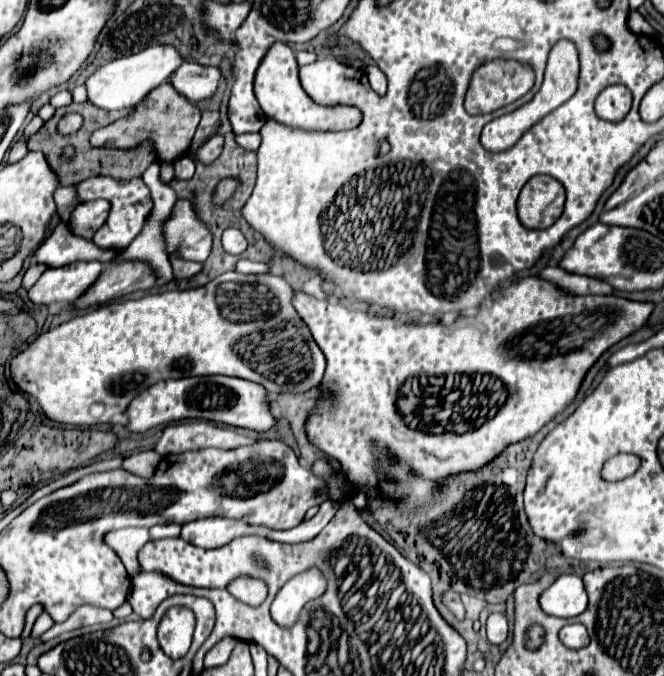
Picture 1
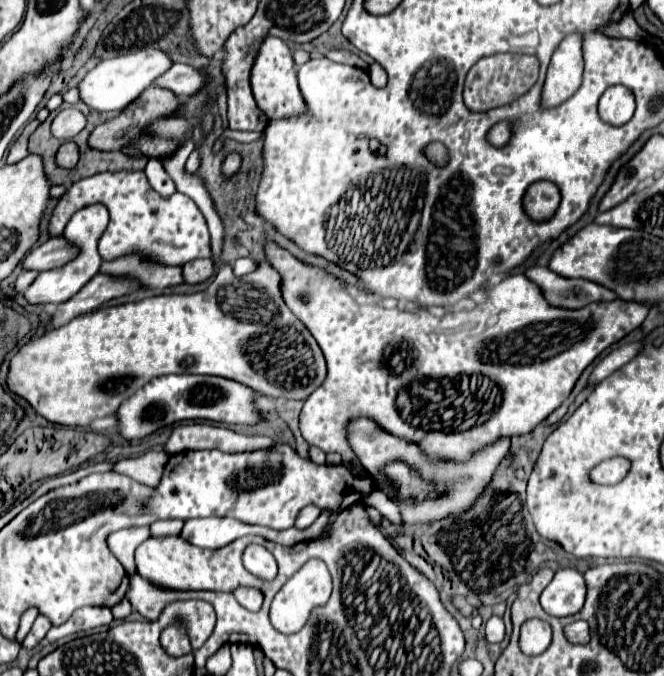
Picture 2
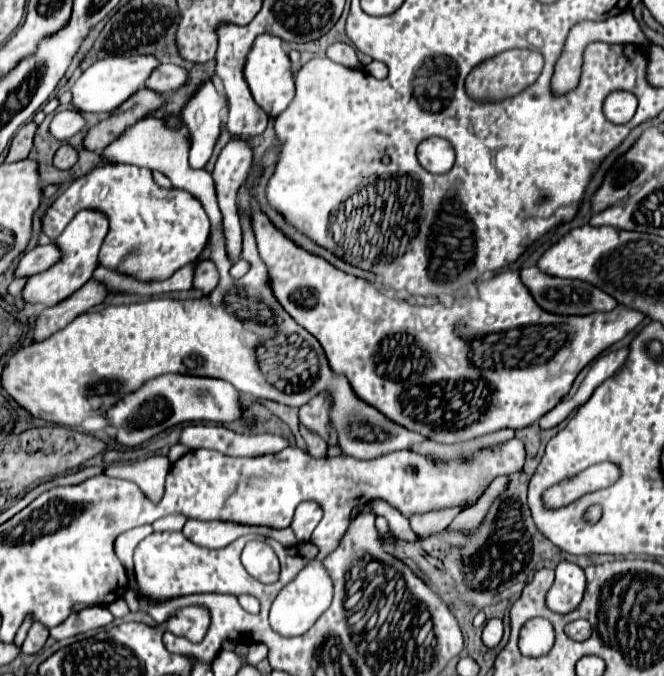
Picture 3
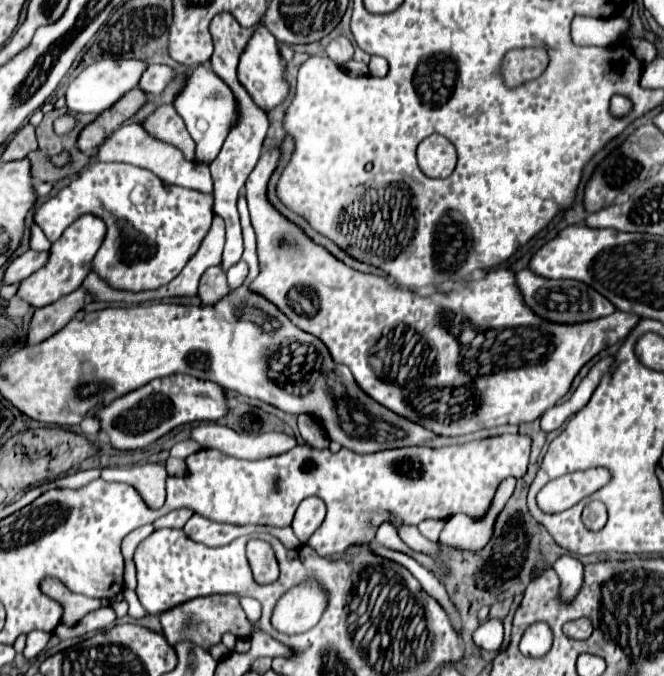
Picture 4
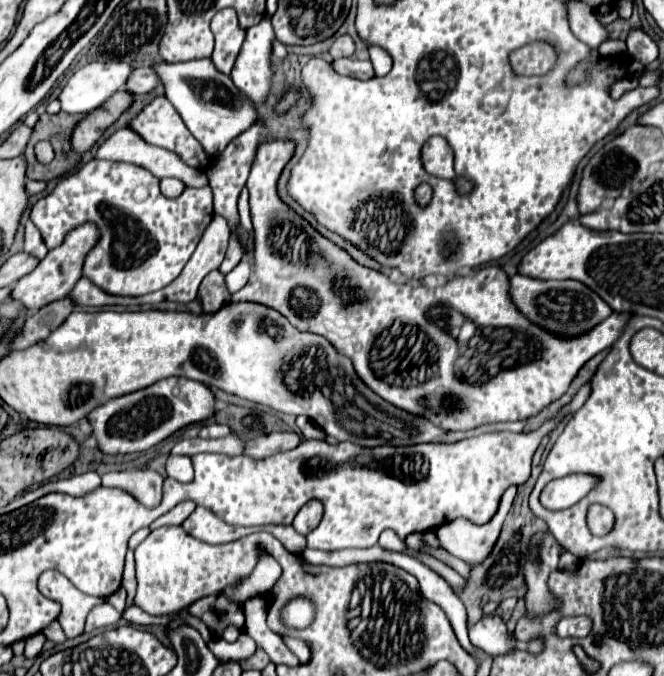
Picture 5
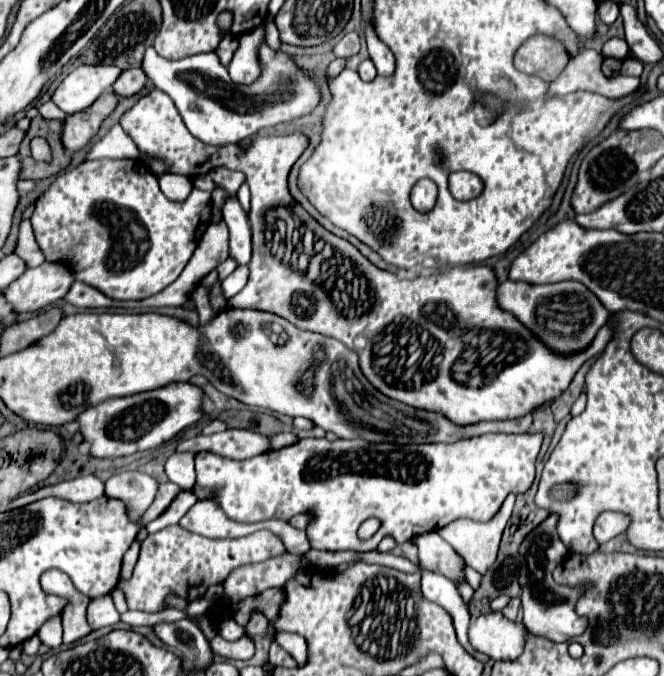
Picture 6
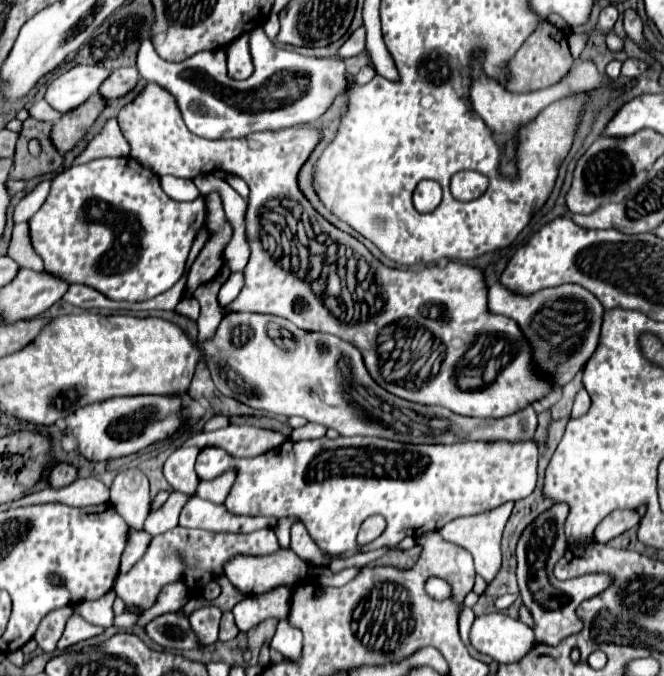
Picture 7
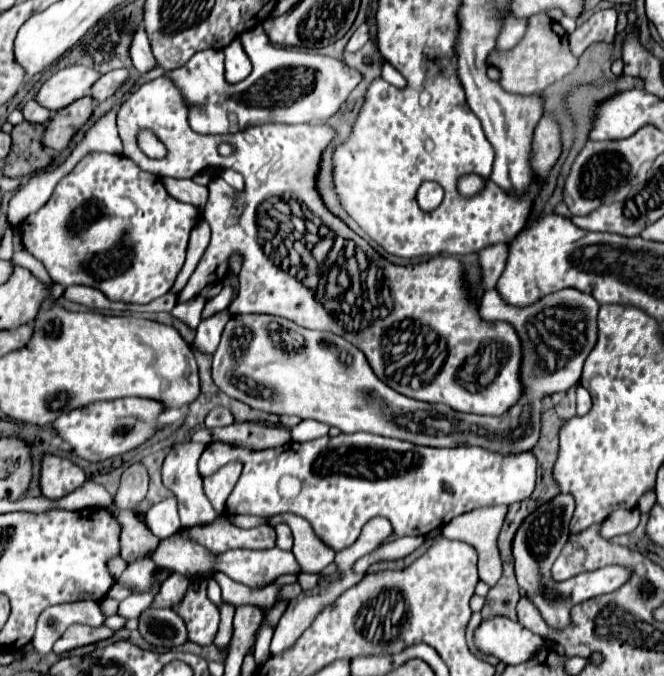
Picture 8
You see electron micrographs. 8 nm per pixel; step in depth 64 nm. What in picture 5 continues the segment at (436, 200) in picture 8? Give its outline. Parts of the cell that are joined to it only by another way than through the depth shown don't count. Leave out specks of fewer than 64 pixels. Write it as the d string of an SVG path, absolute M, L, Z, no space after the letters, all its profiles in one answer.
M420 184L416 188L416 202L418 206L428 206L432 200L432 186L430 184Z

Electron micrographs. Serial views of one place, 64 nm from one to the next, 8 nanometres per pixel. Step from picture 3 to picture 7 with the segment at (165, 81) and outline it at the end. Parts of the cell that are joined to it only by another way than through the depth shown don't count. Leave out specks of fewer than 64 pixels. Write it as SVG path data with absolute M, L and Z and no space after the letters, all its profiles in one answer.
M118 68L114 70L102 84L100 84L100 90L98 94L104 98L104 100L114 100L126 92L130 92L136 82L138 82L138 72L136 68Z

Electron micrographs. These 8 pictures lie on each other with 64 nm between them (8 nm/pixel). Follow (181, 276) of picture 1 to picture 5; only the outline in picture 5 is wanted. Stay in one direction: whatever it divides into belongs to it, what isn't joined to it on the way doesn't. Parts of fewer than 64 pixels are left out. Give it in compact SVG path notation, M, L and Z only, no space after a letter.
M212 270L200 284L198 294L202 296L204 312L216 312L224 304L230 302L230 294L224 284L224 276L218 270Z

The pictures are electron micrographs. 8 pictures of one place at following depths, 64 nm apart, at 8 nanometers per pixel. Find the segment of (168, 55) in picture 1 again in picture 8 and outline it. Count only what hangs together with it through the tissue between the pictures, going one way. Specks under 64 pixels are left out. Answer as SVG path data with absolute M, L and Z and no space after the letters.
M66 66L54 72L38 90L36 102L52 112L66 108L72 100L84 98L90 94L92 84L100 78L100 74L86 66Z

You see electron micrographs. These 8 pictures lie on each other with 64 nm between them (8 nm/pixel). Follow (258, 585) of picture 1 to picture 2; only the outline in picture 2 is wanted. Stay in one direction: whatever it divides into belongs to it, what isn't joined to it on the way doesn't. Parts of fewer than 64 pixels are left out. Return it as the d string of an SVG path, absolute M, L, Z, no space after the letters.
M238 588L234 596L242 606L262 606L262 592L256 592L252 588Z

